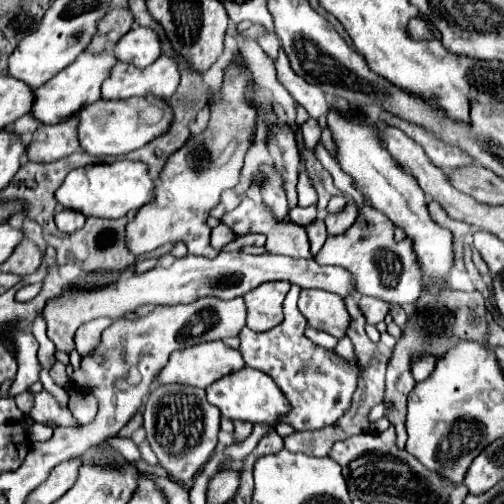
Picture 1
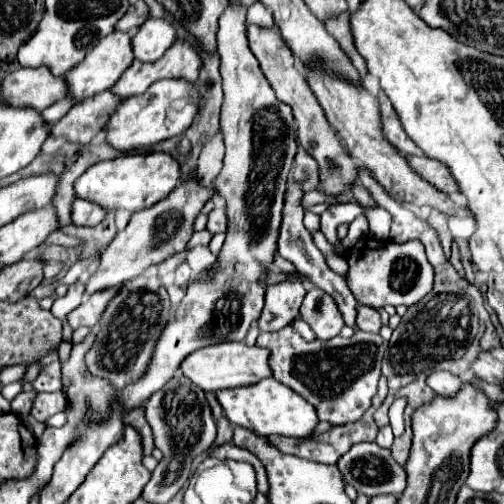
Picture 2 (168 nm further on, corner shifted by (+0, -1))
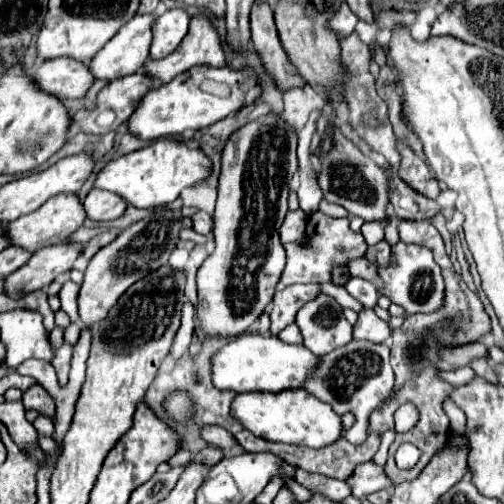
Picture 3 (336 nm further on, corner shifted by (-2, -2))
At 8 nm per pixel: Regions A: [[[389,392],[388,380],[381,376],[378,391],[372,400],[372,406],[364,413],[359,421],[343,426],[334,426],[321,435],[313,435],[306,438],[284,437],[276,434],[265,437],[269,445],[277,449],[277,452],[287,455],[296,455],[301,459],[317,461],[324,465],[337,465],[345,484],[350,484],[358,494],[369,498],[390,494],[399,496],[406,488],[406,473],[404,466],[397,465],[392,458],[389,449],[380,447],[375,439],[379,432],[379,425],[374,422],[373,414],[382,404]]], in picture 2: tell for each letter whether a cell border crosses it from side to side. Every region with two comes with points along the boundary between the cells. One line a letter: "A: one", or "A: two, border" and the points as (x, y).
A: two, border (373, 442), (363, 441), (354, 444), (336, 462), (337, 464)

